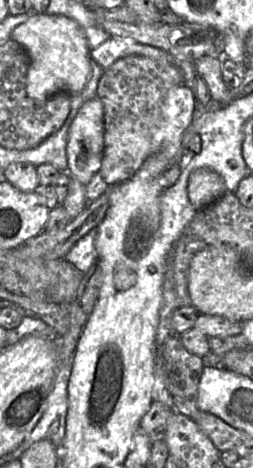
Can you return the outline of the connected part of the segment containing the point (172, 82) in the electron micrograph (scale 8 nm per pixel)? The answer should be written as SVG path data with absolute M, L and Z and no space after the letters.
M132 55L112 64L101 76L96 96L104 106L104 155L100 173L109 186L131 178L153 154L153 135L168 91L184 85L182 71L168 61Z

